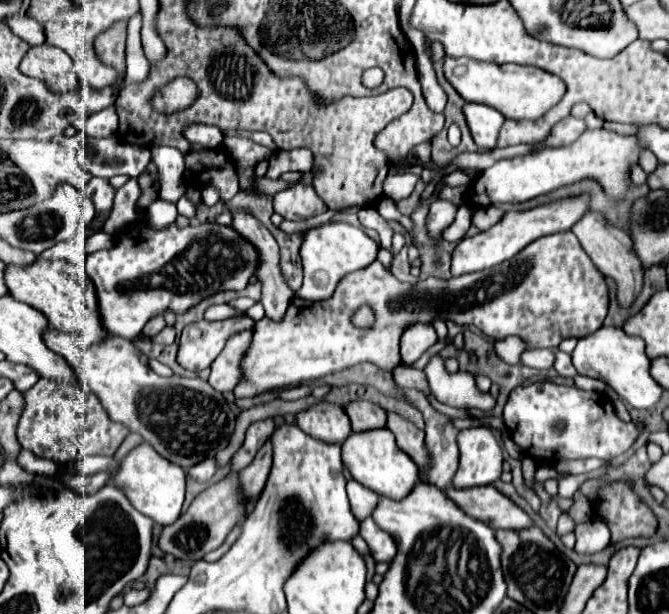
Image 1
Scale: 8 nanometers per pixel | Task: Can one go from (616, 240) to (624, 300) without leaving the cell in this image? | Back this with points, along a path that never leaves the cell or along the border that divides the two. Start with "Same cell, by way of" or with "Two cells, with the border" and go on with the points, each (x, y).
Same cell, by way of (623, 270)

